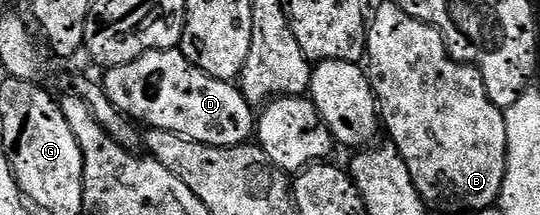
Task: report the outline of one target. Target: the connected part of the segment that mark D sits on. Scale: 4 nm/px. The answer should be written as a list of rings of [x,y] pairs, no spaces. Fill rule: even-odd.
[[[179,50],[162,53],[161,60],[164,78],[157,74],[149,81],[145,69],[128,70],[126,65],[118,65],[111,70],[114,73],[109,73],[103,79],[105,93],[119,112],[134,121],[146,120],[149,128],[174,132],[184,136],[186,140],[194,140],[207,146],[240,148],[248,141],[245,140],[248,136],[250,139],[254,135],[254,107],[245,101],[245,96],[236,83],[211,78],[211,74],[199,70],[199,66],[192,64]]]

